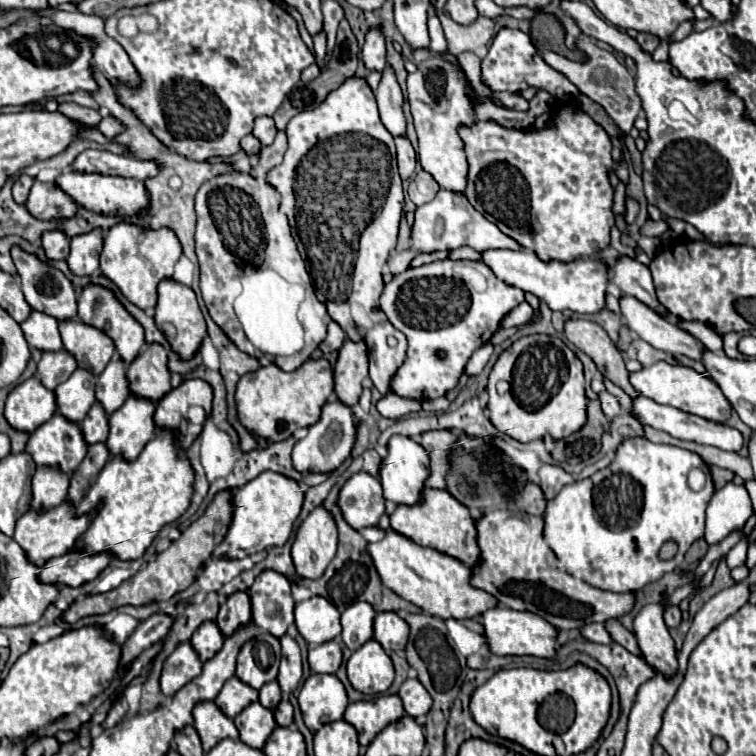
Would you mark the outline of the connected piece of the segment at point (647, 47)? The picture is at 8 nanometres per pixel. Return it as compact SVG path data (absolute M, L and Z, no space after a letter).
M638 33L636 41L638 41L638 45L642 47L644 53L652 53L660 45L660 39L654 37L654 35L648 35L648 33Z

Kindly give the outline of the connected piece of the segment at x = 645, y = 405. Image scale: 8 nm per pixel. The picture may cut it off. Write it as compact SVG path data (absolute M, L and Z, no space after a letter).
M642 395L638 399L634 399L634 415L640 423L646 423L646 425L650 425L654 429L660 429L660 431L666 431L672 437L682 439L682 441L712 445L712 447L718 447L718 449L724 449L724 451L740 451L744 447L744 435L738 429L734 429L730 425L724 425L724 423L708 421L708 419L692 415L692 413L682 413L680 409L674 409L674 407L668 407L668 405L658 405L658 403L650 401L648 397L642 397Z

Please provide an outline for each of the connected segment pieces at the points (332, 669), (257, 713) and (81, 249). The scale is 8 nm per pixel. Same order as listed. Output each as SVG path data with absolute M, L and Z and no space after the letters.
M336 641L316 645L308 653L308 663L314 673L336 673L342 663L342 651Z
M250 703L242 713L238 713L238 717L234 717L234 723L240 731L240 741L254 749L262 749L276 727L272 711L260 703Z
M92 229L90 233L72 237L70 255L68 255L68 267L74 275L90 275L94 269L98 269L98 257L104 245L104 233L102 229Z

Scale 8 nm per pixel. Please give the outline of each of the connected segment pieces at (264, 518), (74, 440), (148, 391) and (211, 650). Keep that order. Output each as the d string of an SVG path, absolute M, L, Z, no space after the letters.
M260 473L254 481L238 487L234 491L234 517L226 533L230 545L228 557L242 559L256 551L284 545L292 533L294 521L300 515L304 503L304 489L292 477L282 477L282 473Z
M58 413L42 423L28 439L26 451L32 455L32 459L36 461L36 465L52 465L52 467L60 467L64 473L70 473L74 469L78 469L78 465L82 463L82 459L86 457L86 439L82 437L82 429L80 425L70 425L70 421L66 421L66 417L58 417Z
M160 343L146 345L128 365L128 381L130 391L138 397L158 401L162 395L166 395L172 389L166 349Z
M212 621L202 623L196 629L196 633L192 635L192 647L198 653L198 657L200 657L202 663L206 663L208 659L212 659L222 649L222 643L224 643L224 635L220 633L218 625L212 623Z

